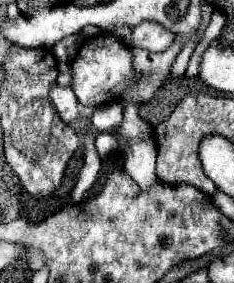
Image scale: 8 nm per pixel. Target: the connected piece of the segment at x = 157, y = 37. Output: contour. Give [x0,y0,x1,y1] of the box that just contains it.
[131,21,175,53]

